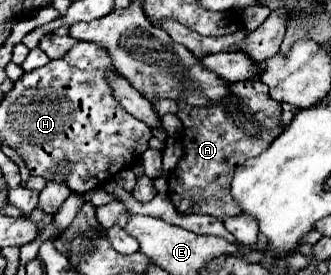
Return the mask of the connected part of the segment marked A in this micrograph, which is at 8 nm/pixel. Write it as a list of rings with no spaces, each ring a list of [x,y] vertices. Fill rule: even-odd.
[[[248,79],[230,83],[228,89],[228,97],[206,107],[192,107],[182,99],[176,101],[176,117],[184,127],[180,135],[184,157],[178,161],[176,169],[166,175],[166,181],[168,195],[182,215],[192,213],[192,209],[196,213],[214,215],[220,221],[224,221],[224,217],[238,215],[240,207],[230,195],[230,181],[236,167],[246,159],[264,153],[270,143],[284,131],[284,125],[280,121],[282,107],[270,97],[268,85],[258,79]]]

